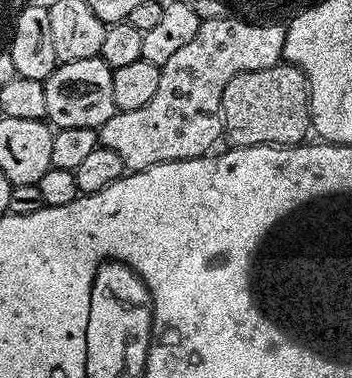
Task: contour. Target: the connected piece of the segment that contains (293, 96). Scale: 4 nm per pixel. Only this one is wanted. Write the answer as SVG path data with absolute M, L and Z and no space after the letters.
M292 64L243 72L223 88L223 138L235 146L296 146L311 134L309 81L304 70Z

